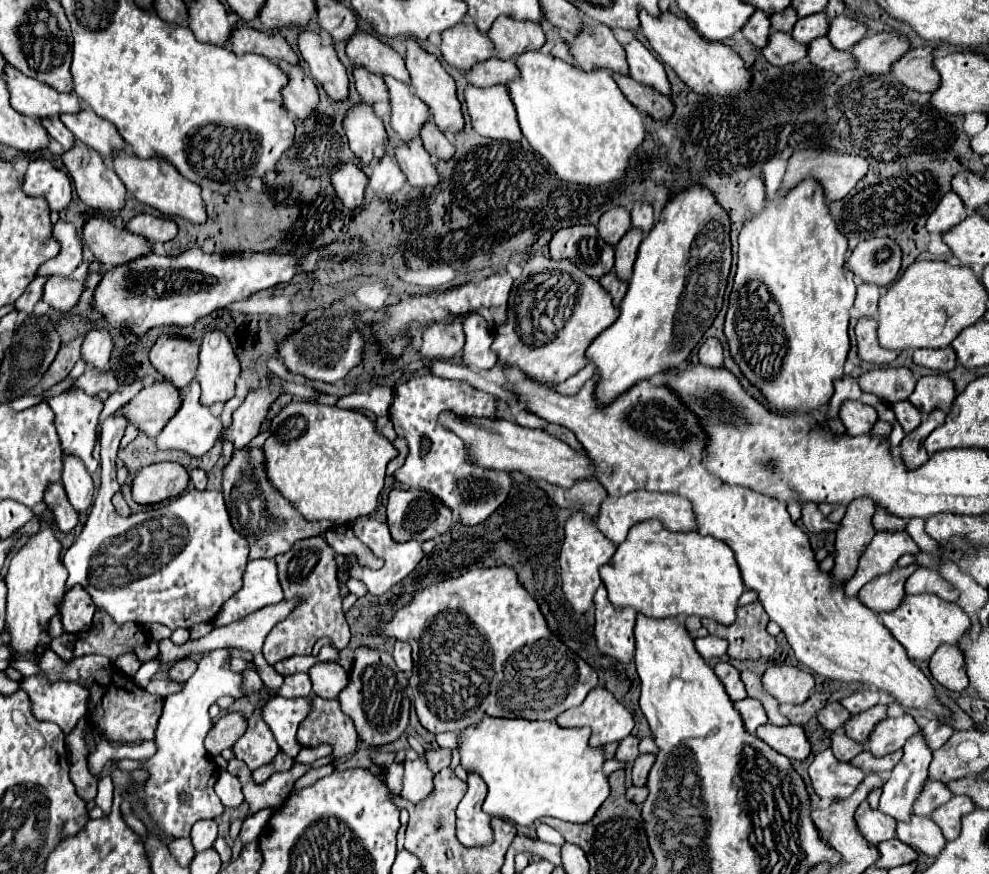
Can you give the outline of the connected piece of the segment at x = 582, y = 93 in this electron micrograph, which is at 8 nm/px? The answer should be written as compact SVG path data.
M526 51L518 55L514 63L520 69L520 75L512 79L506 87L516 107L522 135L544 159L548 159L556 175L564 181L576 181L580 185L604 185L622 179L628 167L628 159L644 141L644 117L622 95L610 73L600 67L594 67L594 71L584 71L576 65L570 65L554 55L544 55L540 51Z

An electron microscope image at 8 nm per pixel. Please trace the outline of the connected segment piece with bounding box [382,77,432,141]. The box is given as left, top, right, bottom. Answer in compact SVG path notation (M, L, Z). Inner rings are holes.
M392 77L382 79L390 93L390 107L392 107L390 125L404 141L410 141L412 137L420 135L420 127L432 119L428 107L414 95L410 85Z

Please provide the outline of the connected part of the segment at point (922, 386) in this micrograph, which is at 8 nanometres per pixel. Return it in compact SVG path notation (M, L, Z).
M928 375L918 379L916 389L908 401L926 415L936 407L950 407L954 397L954 383L946 375Z

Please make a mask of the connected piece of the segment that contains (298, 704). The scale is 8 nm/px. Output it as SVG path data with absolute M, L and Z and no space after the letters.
M274 697L264 705L264 721L272 729L280 749L290 755L292 759L298 757L298 751L302 745L296 739L298 725L306 719L310 713L310 697L296 697L296 699L284 699Z

